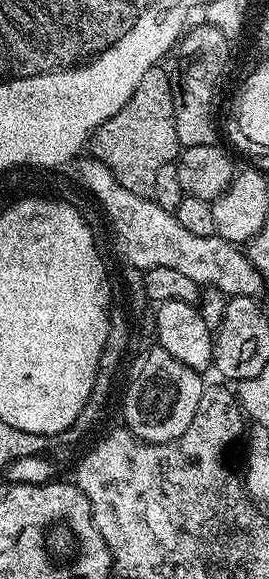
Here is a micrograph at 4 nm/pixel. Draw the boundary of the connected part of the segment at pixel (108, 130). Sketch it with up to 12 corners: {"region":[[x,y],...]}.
{"region":[[160,65],[90,140],[130,193],[151,196],[182,150]]}

